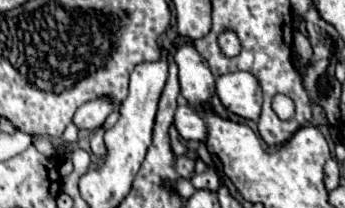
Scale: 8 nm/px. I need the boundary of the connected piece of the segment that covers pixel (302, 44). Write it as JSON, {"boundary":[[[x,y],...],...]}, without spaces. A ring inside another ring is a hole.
{"boundary":[[[299,30],[295,32],[295,36],[293,36],[293,50],[305,60],[305,62],[309,62],[309,58],[311,58],[311,54],[313,54],[313,50],[311,50],[311,44],[309,44],[309,40],[307,40],[307,36],[305,34],[301,34]]]}

